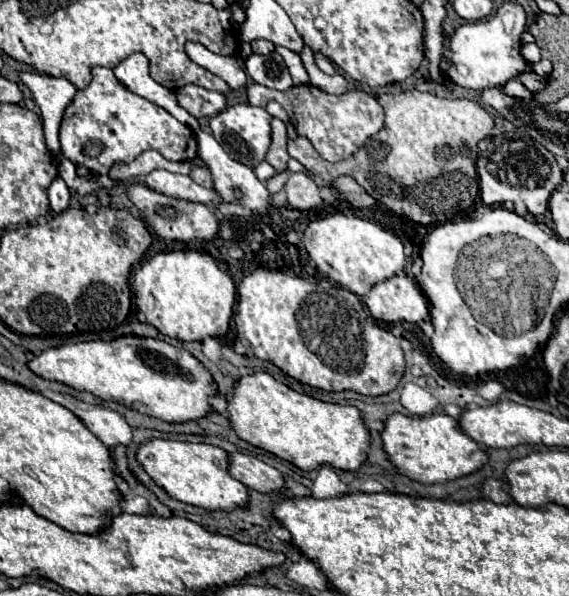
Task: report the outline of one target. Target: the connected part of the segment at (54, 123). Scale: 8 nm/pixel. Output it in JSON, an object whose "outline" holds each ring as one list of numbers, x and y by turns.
{"outline":[[23,71,21,81,31,89,35,103,41,109,41,119,43,119,43,135,49,151,59,155,59,125,65,107,73,101,73,95,77,93,77,87,63,79,63,77,51,77,51,75,41,75,35,71]]}

